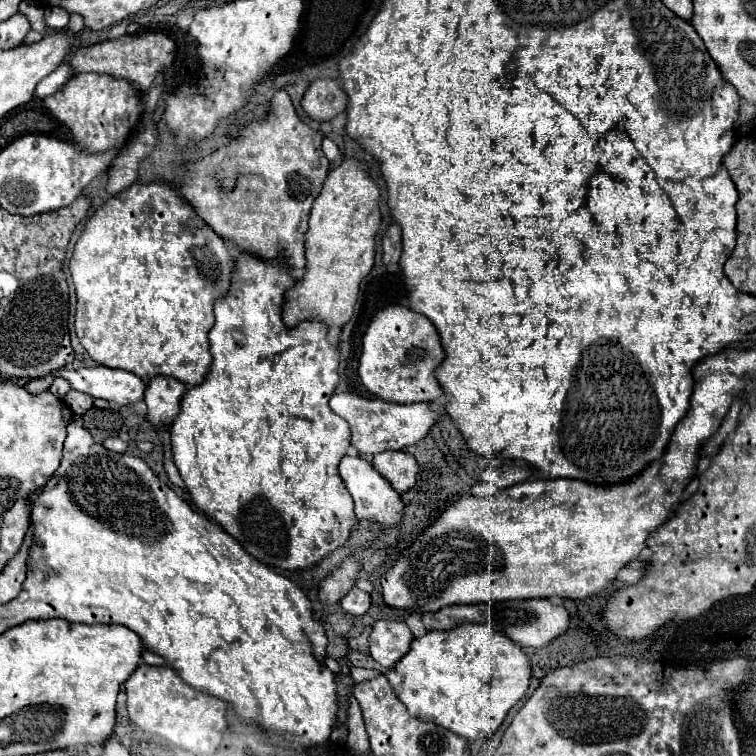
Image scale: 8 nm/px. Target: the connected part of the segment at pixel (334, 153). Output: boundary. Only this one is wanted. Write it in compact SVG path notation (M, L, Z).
M324 138L324 142L322 142L322 150L324 150L324 154L326 154L326 158L330 160L330 162L334 162L334 160L338 160L342 154L340 154L340 148L338 148L338 144L332 140L332 138Z

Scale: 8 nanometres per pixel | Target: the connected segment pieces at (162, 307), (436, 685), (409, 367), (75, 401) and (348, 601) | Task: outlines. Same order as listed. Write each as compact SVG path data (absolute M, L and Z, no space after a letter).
M138 180L138 182L134 182L130 188L122 190L116 196L112 196L102 208L98 208L86 220L86 226L84 226L84 230L80 234L80 240L74 246L74 254L70 258L70 274L72 274L74 288L76 288L76 298L78 298L78 306L76 306L76 334L80 338L80 344L86 348L86 352L98 364L134 372L142 380L152 378L156 374L164 374L164 376L178 378L180 382L190 384L190 386L202 382L206 372L208 372L208 366L212 362L212 356L208 352L208 332L214 326L212 302L216 298L220 298L228 290L232 262L234 262L234 256L228 250L226 240L212 232L212 228L194 212L190 202L186 202L186 198L180 196L178 188L172 182L168 182L168 180L152 180L152 182Z
M464 624L464 626L458 626L458 628L450 630L450 632L434 630L434 632L426 632L422 638L412 640L410 650L396 662L396 666L392 666L392 668L388 670L388 682L390 682L390 686L394 688L398 700L408 708L410 716L414 716L414 718L418 718L418 720L434 722L434 724L438 724L438 726L442 726L442 728L446 728L446 730L450 730L450 732L454 732L454 734L466 738L466 740L480 740L480 738L490 736L490 734L504 722L508 710L510 710L510 708L524 696L524 692L528 690L528 684L530 684L530 664L528 664L526 654L522 652L522 648L520 648L518 644L514 644L512 640L508 640L502 632L494 630L494 628L488 626L488 624Z
M390 304L378 310L366 328L358 374L360 382L380 400L398 404L432 402L444 394L436 378L436 368L444 358L446 354L442 350L436 326L408 306Z
M78 392L78 396L71 395L72 393L67 394L66 402L74 414L82 416L88 408L92 408L92 402L94 402L94 398L92 398L92 396L86 396L86 394L80 392Z
M352 588L342 600L340 606L344 612L352 614L352 616L362 616L368 608L370 608L370 596L358 588Z

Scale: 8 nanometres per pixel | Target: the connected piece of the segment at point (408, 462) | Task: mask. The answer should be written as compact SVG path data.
M386 450L386 452L378 452L372 458L374 468L378 468L388 480L390 484L394 484L394 488L398 488L398 492L406 492L414 486L416 482L416 474L418 474L418 462L412 454L404 452L404 450Z

